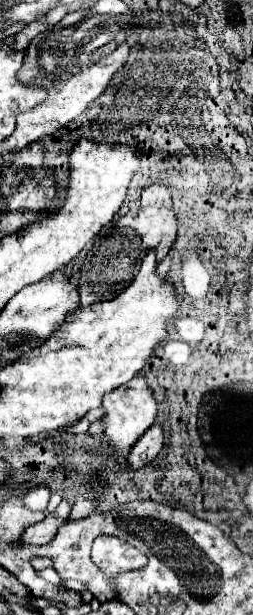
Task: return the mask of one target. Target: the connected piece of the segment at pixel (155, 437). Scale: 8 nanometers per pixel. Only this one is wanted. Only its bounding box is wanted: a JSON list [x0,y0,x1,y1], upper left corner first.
[129,424,165,468]

